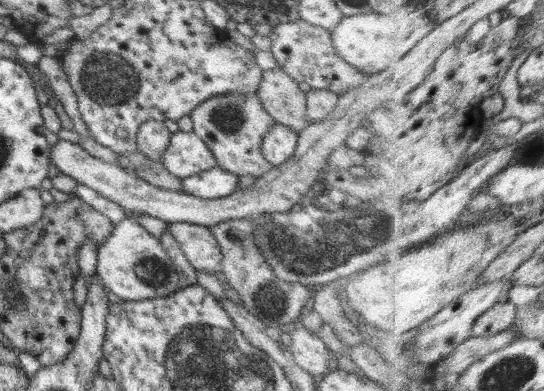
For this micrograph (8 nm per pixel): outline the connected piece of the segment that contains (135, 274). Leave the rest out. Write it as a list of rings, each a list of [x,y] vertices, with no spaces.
[[[134,215],[119,221],[108,238],[97,248],[96,273],[100,275],[104,287],[121,300],[140,301],[168,296],[178,290],[178,273],[174,263],[166,255],[160,239],[152,236],[142,227]]]

